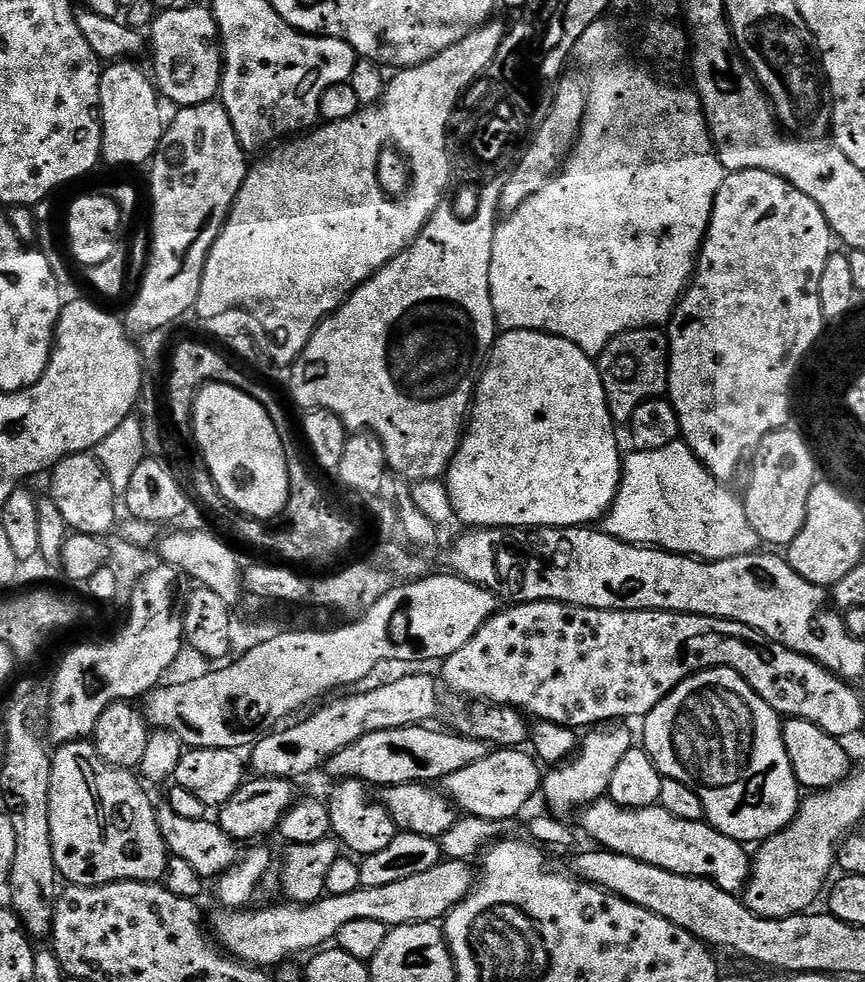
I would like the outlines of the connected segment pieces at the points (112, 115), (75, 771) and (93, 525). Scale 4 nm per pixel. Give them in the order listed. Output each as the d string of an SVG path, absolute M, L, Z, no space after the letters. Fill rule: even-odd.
M112 62L100 73L100 154L105 165L117 164L120 168L147 165L164 136L166 120L160 117L158 89L149 73L145 69L144 72L136 62Z
M90 742L61 744L52 752L48 814L57 873L63 879L65 876L69 885L91 888L123 880L163 881L170 853L156 821L157 809L152 808L151 798L144 793L145 785L127 768L97 766L99 764L100 755Z
M92 454L68 456L51 469L52 496L50 503L62 514L69 529L82 536L107 537L107 532L117 527L116 504L118 508L118 492L112 487L112 481L104 473L100 461Z

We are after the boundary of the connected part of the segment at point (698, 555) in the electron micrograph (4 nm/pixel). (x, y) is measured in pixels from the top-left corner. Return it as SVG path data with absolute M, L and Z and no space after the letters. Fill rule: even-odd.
M683 439L662 450L629 453L623 457L620 489L602 521L603 531L623 544L661 548L701 562L750 556L761 547L746 518L743 499L713 478Z

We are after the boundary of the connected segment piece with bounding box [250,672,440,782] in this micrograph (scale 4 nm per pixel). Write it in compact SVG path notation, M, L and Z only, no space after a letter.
M423 672L389 686L382 686L378 690L358 692L354 696L338 700L298 724L289 723L261 736L250 748L251 771L253 768L257 777L295 781L318 767L321 769L330 757L368 733L430 722L428 720L438 712L438 690L440 691L440 686L437 679Z

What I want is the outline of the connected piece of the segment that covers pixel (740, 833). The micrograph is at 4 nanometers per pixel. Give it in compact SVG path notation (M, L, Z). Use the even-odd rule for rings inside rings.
M708 668L704 672L696 672L690 678L686 678L681 682L662 702L658 702L658 706L654 706L654 710L643 717L642 724L644 724L642 747L654 762L654 766L659 770L660 775L666 780L682 782L682 786L690 786L694 790L694 794L698 794L698 798L702 798L707 823L722 834L734 838L739 844L756 846L763 841L769 840L772 836L777 836L799 812L802 803L802 789L800 783L796 781L792 763L786 754L782 717L734 670L729 668Z

